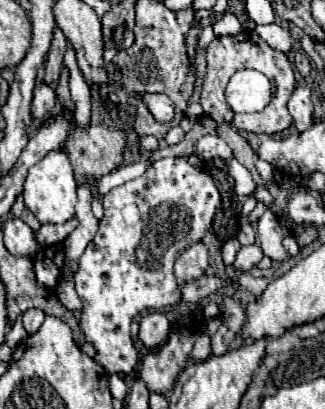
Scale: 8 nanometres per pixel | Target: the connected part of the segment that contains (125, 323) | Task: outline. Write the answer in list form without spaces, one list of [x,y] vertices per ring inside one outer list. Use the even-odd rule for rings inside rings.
[[[185,157],[157,159],[141,177],[111,189],[103,197],[105,215],[99,221],[95,239],[87,245],[85,253],[79,259],[79,269],[75,273],[75,291],[85,305],[81,315],[81,329],[85,333],[85,339],[97,349],[95,361],[103,365],[107,373],[127,375],[137,367],[139,357],[129,333],[131,319],[143,309],[159,309],[177,303],[177,279],[173,273],[175,259],[187,247],[191,247],[191,243],[203,239],[219,205],[221,197],[211,175],[189,165]]]

